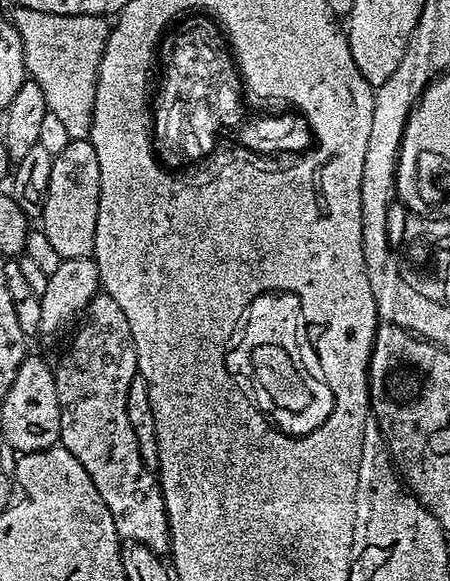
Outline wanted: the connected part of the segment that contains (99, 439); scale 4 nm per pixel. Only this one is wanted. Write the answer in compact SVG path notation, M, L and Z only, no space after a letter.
M97 294L87 303L85 315L82 317L83 325L75 332L75 337L71 340L71 345L67 348L67 353L59 360L59 365L54 365L55 385L57 386L57 402L59 403L59 425L61 434L59 435L59 444L67 451L67 455L73 457L75 463L81 465L84 472L89 474L91 487L97 490L99 503L107 507L107 515L113 522L116 537L133 544L143 544L150 552L163 554L170 549L171 535L168 532L167 511L164 508L163 491L159 489L157 476L154 471L151 472L143 465L143 452L139 449L139 436L135 433L135 428L131 425L131 416L127 413L127 399L131 396L131 383L137 380L139 367L137 366L137 354L133 346L133 338L129 330L129 322L125 322L125 314L121 311L121 306L113 302L113 298L106 294Z

